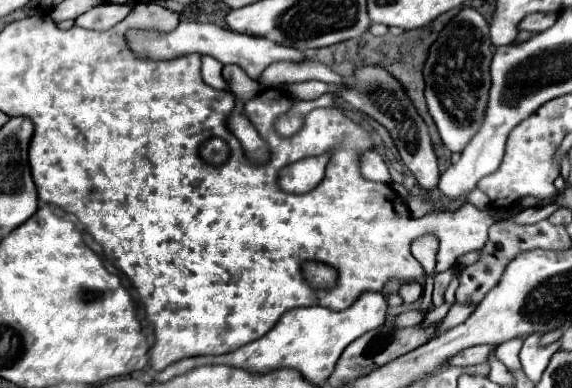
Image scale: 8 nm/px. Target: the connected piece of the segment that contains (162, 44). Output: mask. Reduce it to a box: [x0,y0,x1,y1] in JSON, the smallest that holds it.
[125,20,305,80]

